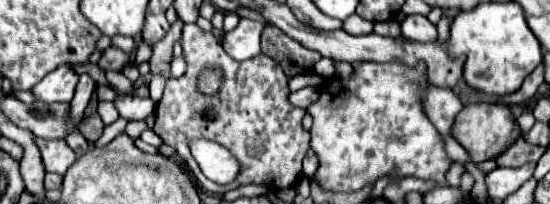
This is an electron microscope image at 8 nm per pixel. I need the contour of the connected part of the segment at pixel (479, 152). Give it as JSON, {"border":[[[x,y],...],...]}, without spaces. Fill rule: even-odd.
{"border":[[[486,102],[466,104],[456,114],[456,124],[452,126],[452,138],[466,148],[472,162],[476,164],[490,158],[498,158],[518,136],[520,136],[520,128],[514,116],[506,106],[500,106],[500,104],[486,104]]]}

